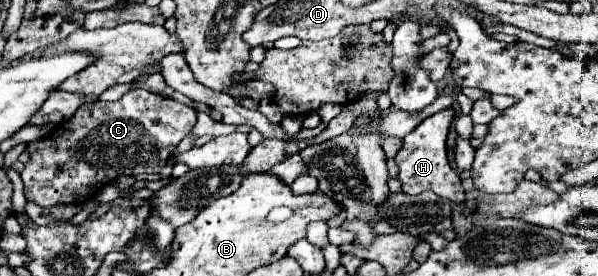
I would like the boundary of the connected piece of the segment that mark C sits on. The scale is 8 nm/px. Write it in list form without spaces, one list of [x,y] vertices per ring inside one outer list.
[[[142,88],[126,92],[118,102],[86,104],[78,108],[78,112],[68,120],[68,126],[58,124],[54,134],[28,144],[30,160],[20,172],[26,200],[38,206],[54,206],[54,204],[80,206],[86,200],[94,198],[102,186],[116,182],[118,176],[138,176],[144,172],[160,174],[174,148],[180,144],[184,136],[192,132],[194,124],[196,124],[196,112],[190,106]]]

